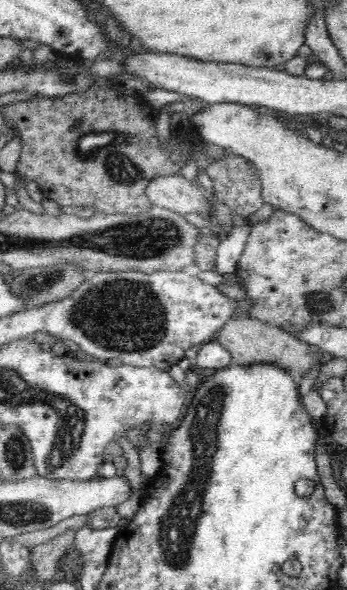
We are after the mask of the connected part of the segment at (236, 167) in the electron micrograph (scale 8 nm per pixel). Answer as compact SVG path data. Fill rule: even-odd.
M244 156L226 158L208 166L207 175L213 180L217 192L215 197L210 197L210 201L213 203L221 199L240 217L248 218L256 213L263 204L261 181L250 170Z

